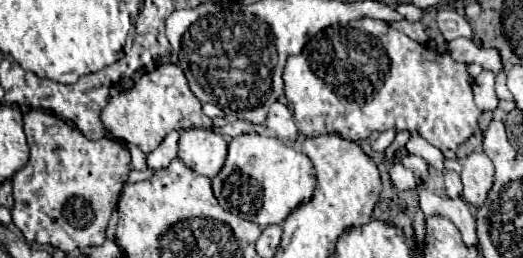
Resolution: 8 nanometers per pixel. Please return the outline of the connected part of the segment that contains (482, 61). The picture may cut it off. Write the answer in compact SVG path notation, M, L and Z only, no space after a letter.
M477 47L477 53L475 53L475 61L473 63L479 63L483 69L493 71L495 75L503 71L503 61L501 61L501 55L499 55L497 49Z

